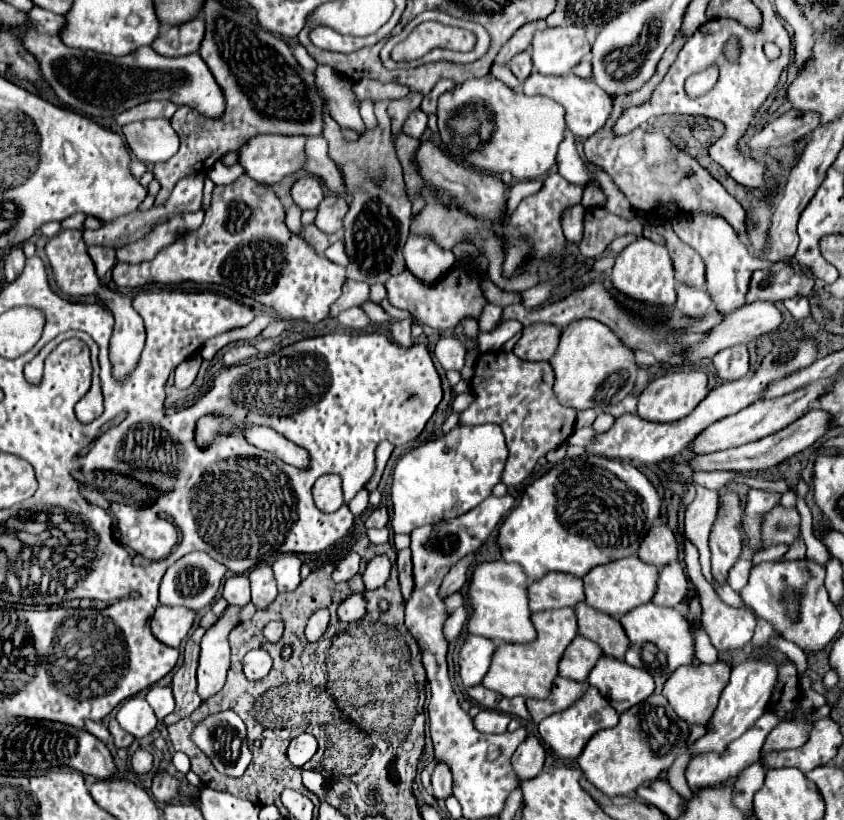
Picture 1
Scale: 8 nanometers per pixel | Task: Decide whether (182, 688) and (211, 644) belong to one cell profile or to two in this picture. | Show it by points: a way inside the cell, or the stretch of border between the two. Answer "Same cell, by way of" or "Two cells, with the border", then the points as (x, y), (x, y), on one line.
Two cells, with the border (203, 701), (200, 698), (200, 695), (197, 691), (197, 667), (200, 653), (200, 642), (204, 637), (205, 630)

